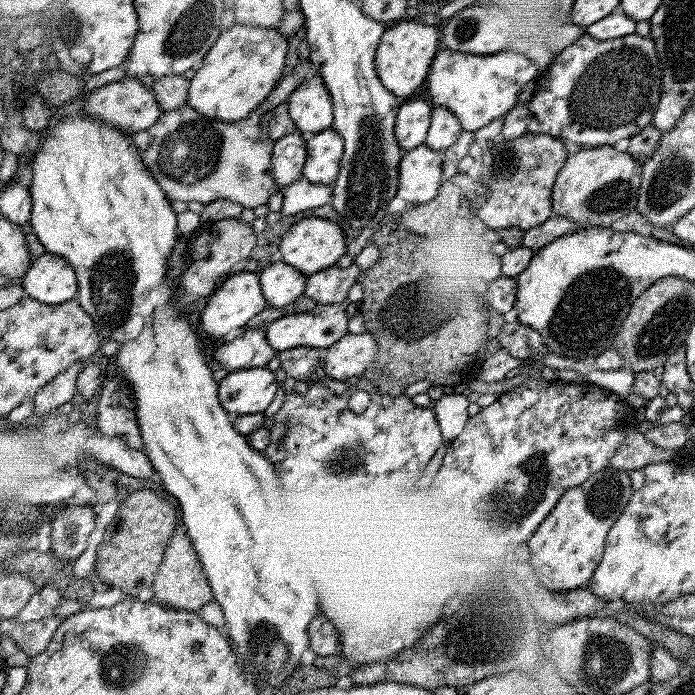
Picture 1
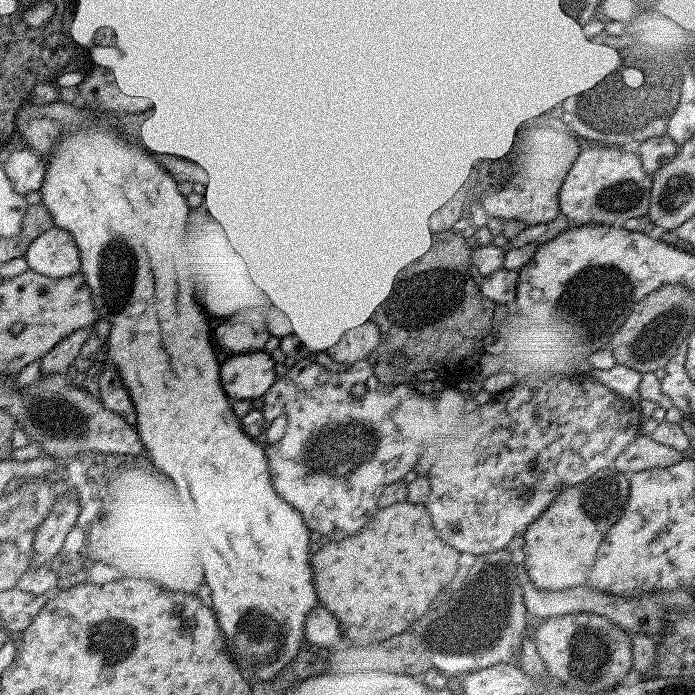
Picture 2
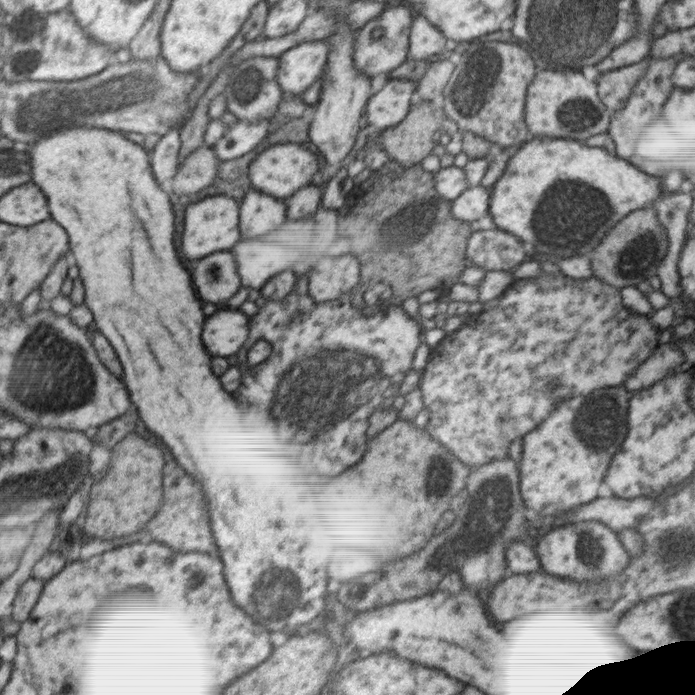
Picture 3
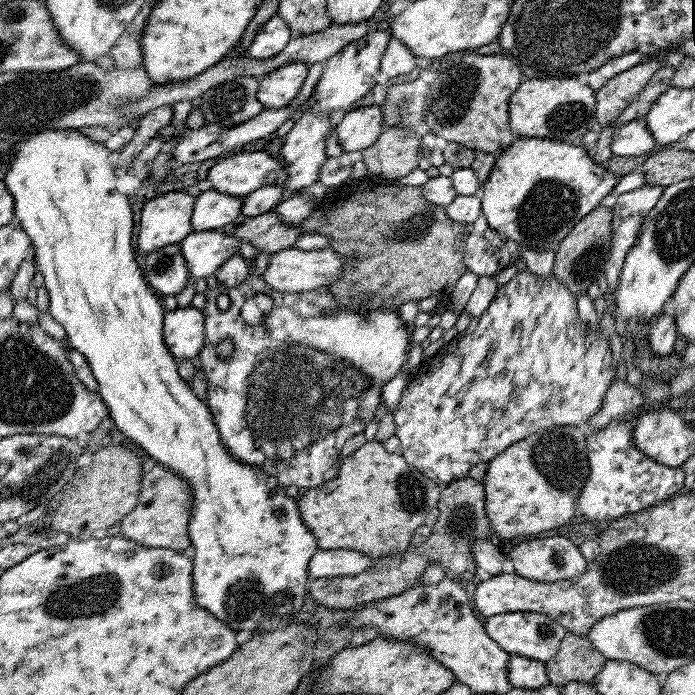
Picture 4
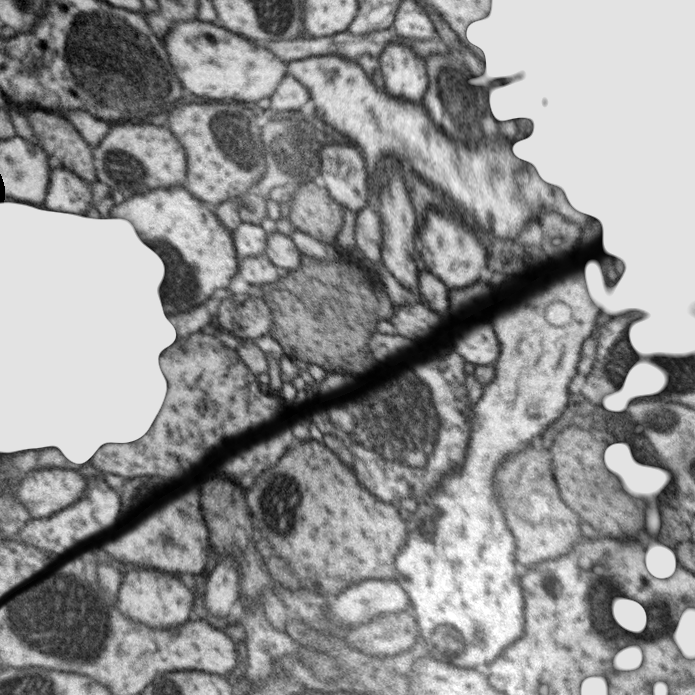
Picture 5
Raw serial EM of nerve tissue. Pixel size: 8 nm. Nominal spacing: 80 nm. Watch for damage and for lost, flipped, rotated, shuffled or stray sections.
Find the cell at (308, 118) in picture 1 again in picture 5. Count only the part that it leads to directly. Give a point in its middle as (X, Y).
(410, 20)

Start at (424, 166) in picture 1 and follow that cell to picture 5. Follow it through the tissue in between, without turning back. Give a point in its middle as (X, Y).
(345, 176)

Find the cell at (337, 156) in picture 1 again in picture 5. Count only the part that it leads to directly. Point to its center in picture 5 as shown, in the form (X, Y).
(402, 70)

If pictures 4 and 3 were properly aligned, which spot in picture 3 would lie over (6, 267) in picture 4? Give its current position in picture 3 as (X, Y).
(42, 257)

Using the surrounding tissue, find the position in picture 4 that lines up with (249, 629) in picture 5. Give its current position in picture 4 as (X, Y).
(462, 577)

